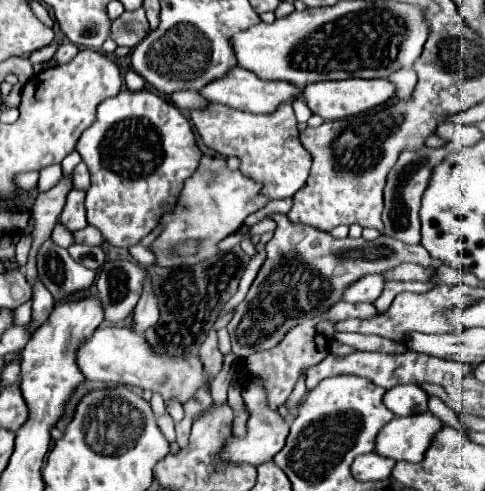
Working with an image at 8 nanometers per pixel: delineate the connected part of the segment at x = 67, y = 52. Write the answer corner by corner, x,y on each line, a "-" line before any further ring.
64,43
64,45
58,47
58,51
56,51
56,55
52,57
52,61
54,61
56,65
64,65
64,63
70,63
70,61
76,57
76,53
78,53
78,47
76,47
74,43

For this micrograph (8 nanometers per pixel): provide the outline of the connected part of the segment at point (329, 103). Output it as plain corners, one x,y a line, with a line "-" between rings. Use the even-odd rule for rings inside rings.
344,79
344,81
320,81
312,83
302,91
302,97
314,115
320,115
324,121
344,119
370,111
386,103
394,95
394,85
388,79

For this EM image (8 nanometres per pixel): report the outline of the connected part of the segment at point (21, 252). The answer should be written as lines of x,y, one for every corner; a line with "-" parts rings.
21,235
16,245
16,261
21,267
27,263
31,245
32,239
28,235

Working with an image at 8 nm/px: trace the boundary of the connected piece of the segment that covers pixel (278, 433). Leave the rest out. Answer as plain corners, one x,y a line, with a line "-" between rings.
248,383
242,391
244,401
248,403
250,419
248,419
248,433
244,439
236,439
234,435
228,439
228,447
224,447
222,459
232,461
232,463
250,463
250,465
260,465
264,461
272,461
274,455
284,447
286,437
288,437
288,425
286,421
276,413
266,407
266,393
260,387
260,383

